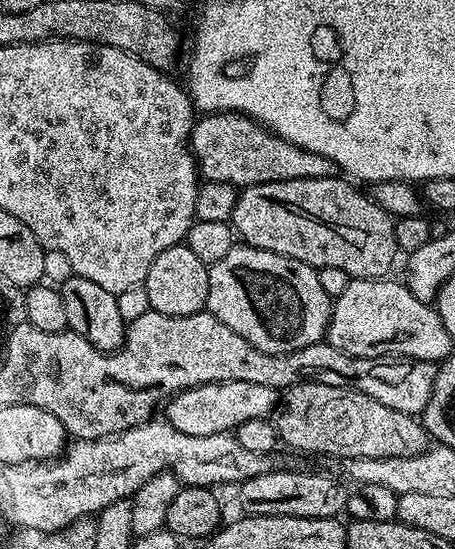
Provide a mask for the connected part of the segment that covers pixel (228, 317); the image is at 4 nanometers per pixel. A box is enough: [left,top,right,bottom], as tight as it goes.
[205,243,333,353]

